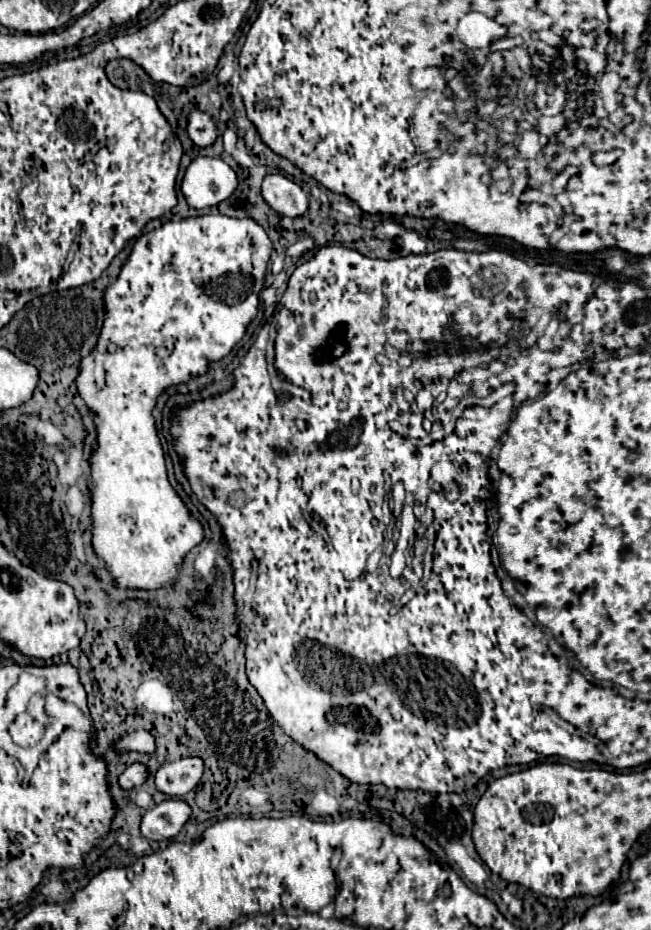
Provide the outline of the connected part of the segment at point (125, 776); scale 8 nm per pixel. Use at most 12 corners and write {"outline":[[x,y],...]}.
{"outline":[[130,765],[118,775],[120,789],[144,783],[144,765]]}

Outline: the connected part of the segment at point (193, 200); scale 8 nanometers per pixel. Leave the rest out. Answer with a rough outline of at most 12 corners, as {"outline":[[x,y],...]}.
{"outline":[[196,157],[182,179],[194,209],[236,191],[236,173],[220,157]]}

